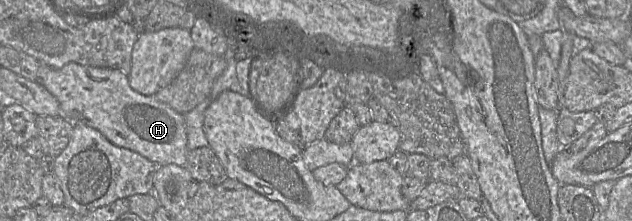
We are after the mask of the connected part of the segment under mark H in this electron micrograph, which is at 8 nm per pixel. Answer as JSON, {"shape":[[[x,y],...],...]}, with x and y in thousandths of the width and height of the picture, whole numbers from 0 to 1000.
{"shape":[[[116,281],[98,308],[65,290],[59,362],[92,452],[95,525],[100,534],[117,561],[133,561],[158,593],[180,656],[214,683],[244,742],[291,751],[297,692],[291,516],[250,457],[244,430],[226,430],[210,407],[203,339],[191,317],[133,299]]]}

